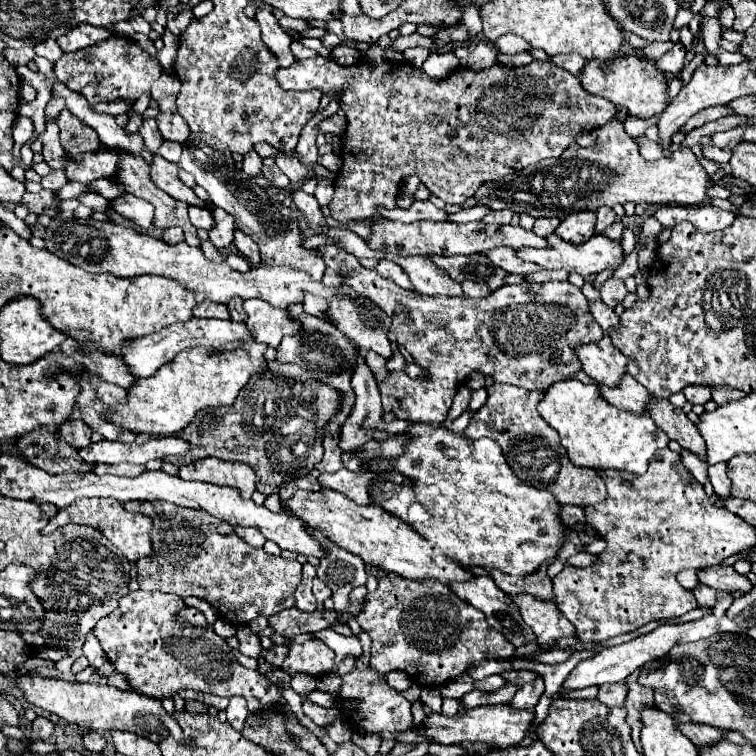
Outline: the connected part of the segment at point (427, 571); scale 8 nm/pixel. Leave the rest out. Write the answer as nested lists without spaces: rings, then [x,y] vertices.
[[[324,489],[318,493],[298,491],[288,501],[286,513],[296,515],[310,527],[322,531],[322,535],[332,539],[338,547],[362,557],[364,563],[372,567],[380,567],[382,571],[394,571],[404,579],[440,579],[442,583],[462,583],[474,577],[458,563],[444,559],[444,555],[436,555],[432,545],[424,541],[422,535],[416,535],[416,531],[412,531],[408,523],[396,519],[394,515],[384,511],[384,507],[376,507],[376,505],[364,507],[352,503],[348,497],[332,489]]]

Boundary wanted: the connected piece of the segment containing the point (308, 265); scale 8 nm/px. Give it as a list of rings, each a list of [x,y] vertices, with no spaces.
[[[190,133],[190,137],[182,143],[182,159],[178,165],[190,175],[194,175],[196,183],[204,187],[206,193],[210,195],[210,201],[214,203],[214,207],[220,207],[228,215],[232,215],[236,221],[236,227],[248,233],[256,241],[260,255],[262,255],[262,263],[302,269],[310,273],[312,279],[316,281],[322,279],[324,261],[312,249],[306,251],[300,247],[302,237],[298,229],[298,213],[294,209],[284,207],[282,203],[270,201],[264,189],[254,185],[252,179],[244,171],[236,169],[232,153],[224,145],[210,139],[208,135]]]

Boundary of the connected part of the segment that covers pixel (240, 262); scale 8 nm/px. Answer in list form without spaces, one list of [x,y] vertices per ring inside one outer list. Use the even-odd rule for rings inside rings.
[[[230,253],[230,255],[226,257],[226,263],[228,263],[232,269],[236,269],[236,271],[242,271],[242,273],[250,269],[250,261],[248,261],[246,257],[238,255],[238,253]]]

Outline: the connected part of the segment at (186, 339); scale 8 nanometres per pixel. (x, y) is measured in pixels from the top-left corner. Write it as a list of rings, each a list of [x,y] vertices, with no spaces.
[[[192,317],[188,321],[164,327],[158,333],[128,341],[128,345],[122,349],[120,357],[126,361],[126,365],[130,367],[130,371],[136,377],[150,377],[162,365],[170,363],[184,349],[204,347],[208,351],[220,351],[222,347],[226,347],[230,343],[246,343],[248,339],[252,339],[252,331],[246,327],[246,323],[232,321],[232,319],[200,319],[200,317]]]

